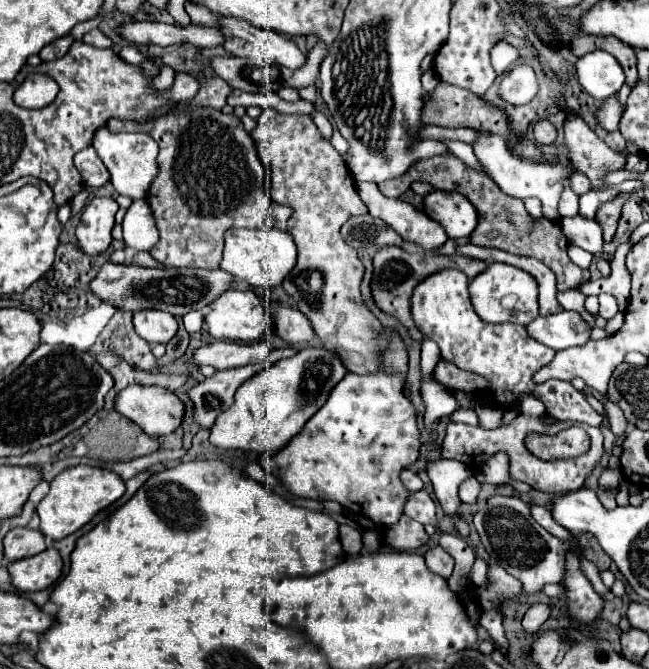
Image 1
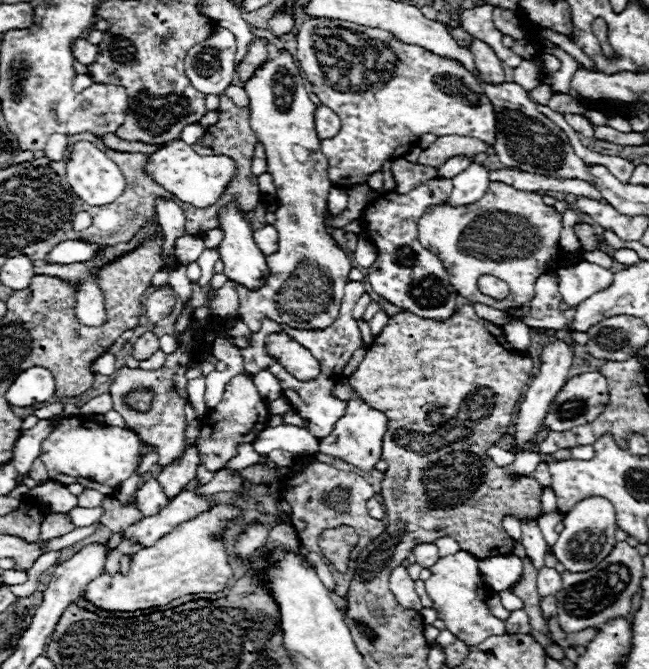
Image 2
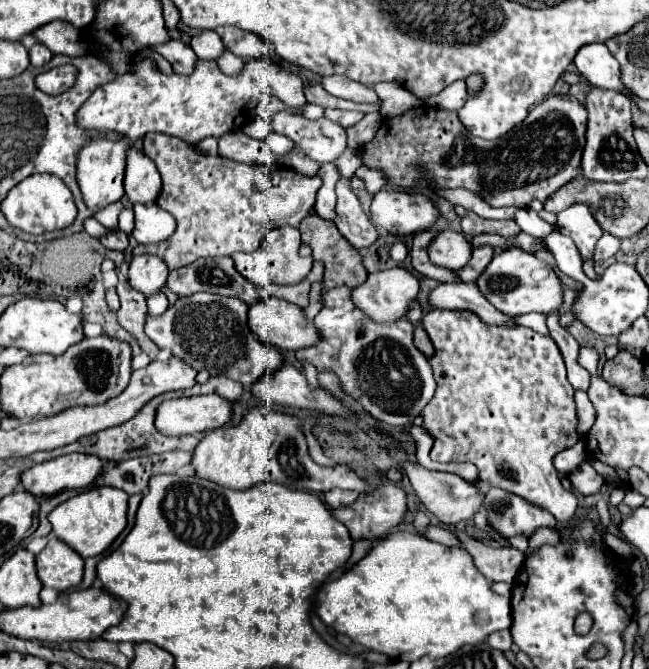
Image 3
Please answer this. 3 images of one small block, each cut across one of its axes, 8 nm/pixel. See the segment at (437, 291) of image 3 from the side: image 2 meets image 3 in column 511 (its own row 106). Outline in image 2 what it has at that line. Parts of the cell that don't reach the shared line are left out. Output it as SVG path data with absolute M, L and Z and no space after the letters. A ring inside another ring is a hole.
M318 106L316 108L314 120L316 120L316 132L318 132L320 140L334 138L338 134L338 130L340 130L340 118L338 118L338 114L332 112L326 106Z

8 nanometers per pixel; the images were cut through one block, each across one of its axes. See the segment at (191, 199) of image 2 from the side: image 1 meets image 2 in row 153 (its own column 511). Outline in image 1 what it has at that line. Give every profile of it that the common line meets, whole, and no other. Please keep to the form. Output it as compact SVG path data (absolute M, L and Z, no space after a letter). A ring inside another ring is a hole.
M480 134L480 138L476 140L474 144L474 154L478 156L478 160L482 162L482 166L486 168L488 176L500 186L500 190L508 196L514 196L514 198L528 198L528 196L536 196L540 202L542 202L542 212L544 212L544 218L552 220L552 222L558 222L560 220L560 214L558 214L558 200L562 196L562 186L564 186L564 180L568 180L574 172L574 166L566 164L530 164L526 160L520 160L516 156L510 154L508 150L508 144L504 142L504 138L496 136L496 134Z

